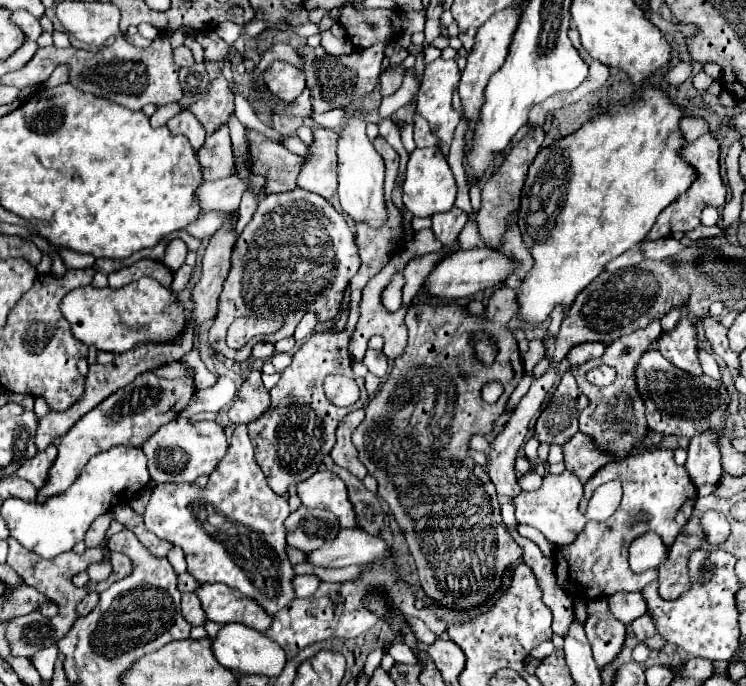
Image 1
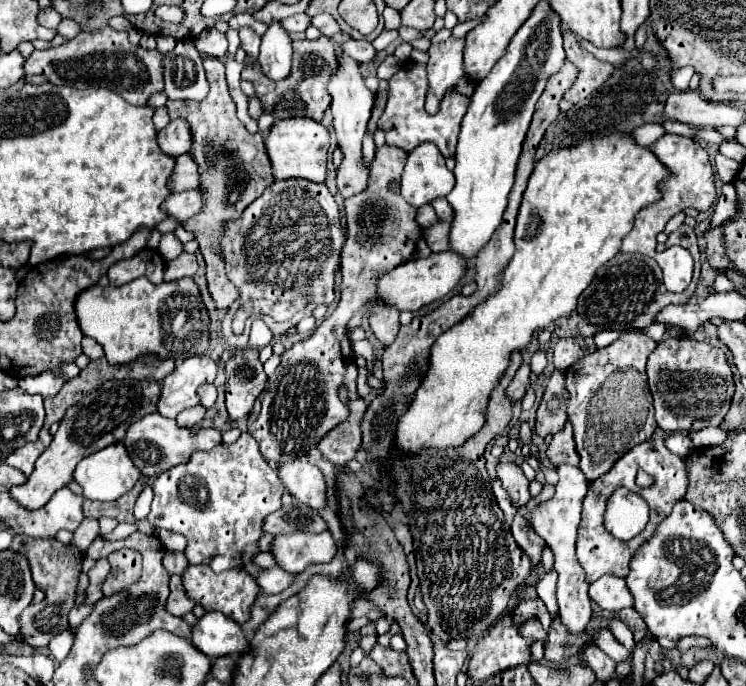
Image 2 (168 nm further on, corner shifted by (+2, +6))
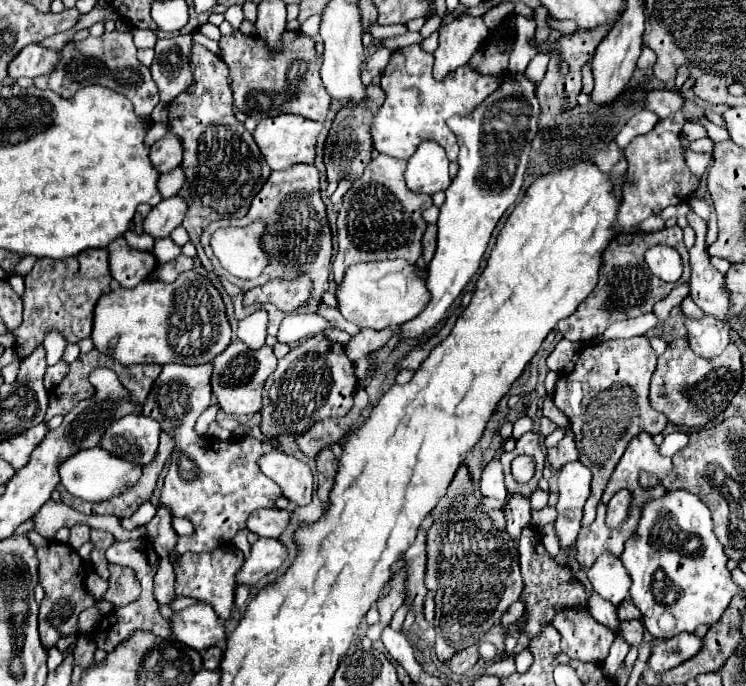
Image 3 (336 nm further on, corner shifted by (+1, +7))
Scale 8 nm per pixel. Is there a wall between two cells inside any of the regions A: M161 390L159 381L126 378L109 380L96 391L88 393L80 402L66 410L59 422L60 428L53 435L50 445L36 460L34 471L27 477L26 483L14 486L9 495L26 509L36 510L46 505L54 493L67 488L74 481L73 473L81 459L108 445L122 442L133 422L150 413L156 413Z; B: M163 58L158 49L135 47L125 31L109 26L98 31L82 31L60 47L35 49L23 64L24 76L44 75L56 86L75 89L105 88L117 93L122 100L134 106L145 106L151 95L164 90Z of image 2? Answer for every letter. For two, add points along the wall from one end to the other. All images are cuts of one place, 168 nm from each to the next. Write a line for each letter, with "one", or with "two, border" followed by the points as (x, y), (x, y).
A: one
B: one

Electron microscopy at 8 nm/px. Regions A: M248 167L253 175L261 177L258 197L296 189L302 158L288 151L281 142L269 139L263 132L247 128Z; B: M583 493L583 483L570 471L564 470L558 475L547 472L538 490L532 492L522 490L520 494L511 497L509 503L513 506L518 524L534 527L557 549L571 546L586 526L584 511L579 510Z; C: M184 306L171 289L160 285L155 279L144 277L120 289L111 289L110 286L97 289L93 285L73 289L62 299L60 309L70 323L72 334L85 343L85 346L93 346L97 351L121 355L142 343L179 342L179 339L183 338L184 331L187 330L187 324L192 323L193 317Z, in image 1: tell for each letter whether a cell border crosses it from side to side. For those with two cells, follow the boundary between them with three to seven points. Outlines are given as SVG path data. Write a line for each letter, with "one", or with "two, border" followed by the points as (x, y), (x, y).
A: one
B: one
C: one

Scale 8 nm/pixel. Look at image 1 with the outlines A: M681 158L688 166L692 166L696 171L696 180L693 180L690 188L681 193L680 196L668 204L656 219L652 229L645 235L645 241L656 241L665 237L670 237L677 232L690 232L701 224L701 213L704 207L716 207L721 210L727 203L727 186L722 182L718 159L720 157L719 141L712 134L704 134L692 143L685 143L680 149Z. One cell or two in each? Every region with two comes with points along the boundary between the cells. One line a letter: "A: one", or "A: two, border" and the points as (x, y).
A: one

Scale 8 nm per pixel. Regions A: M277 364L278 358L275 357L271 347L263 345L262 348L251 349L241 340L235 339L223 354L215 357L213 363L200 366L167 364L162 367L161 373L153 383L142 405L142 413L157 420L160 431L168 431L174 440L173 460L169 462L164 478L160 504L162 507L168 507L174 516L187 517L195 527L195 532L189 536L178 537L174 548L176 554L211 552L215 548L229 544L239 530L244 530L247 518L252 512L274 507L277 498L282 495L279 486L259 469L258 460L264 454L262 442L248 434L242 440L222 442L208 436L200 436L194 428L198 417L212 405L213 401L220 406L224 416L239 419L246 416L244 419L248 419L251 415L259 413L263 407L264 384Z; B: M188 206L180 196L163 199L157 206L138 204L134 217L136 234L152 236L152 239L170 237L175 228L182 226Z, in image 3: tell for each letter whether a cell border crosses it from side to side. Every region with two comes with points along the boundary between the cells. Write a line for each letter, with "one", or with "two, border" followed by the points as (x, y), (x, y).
A: two, border (212, 363), (210, 389), (214, 400)
B: two, border (152, 207), (141, 223), (144, 232)

